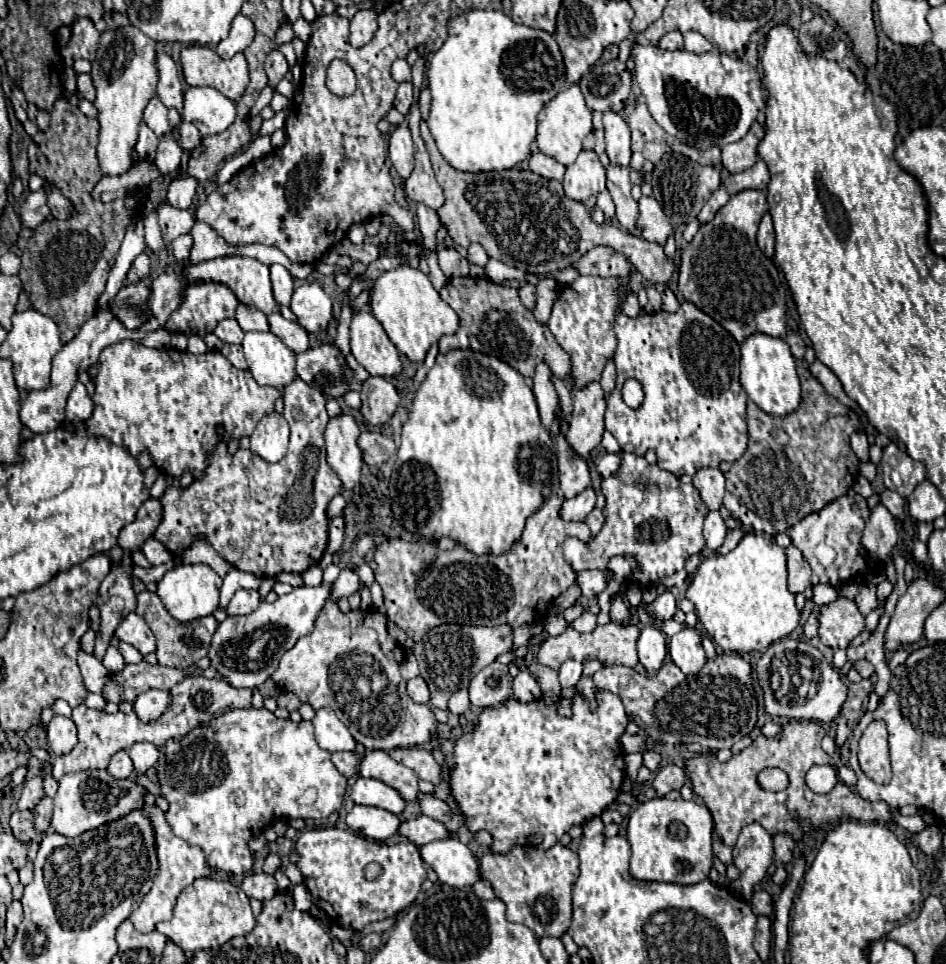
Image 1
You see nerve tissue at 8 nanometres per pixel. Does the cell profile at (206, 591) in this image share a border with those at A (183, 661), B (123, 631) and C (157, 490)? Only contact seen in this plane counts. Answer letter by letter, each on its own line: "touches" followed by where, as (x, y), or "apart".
A: touches (173, 616)
B: apart
C: apart

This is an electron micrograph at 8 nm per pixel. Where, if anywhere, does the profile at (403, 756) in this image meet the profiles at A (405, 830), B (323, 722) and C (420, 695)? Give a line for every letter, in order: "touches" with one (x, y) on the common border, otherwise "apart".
A: apart
B: apart
C: apart

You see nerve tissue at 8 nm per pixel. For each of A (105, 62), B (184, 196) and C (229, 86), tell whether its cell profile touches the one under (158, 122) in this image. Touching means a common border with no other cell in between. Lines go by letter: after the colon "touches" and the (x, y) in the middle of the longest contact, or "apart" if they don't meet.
A: touches (145, 107)
B: apart
C: apart

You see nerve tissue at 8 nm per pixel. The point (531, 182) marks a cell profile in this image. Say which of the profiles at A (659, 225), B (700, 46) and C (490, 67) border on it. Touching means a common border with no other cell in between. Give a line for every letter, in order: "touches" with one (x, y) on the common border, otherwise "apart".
A: touches (651, 241)
B: apart
C: touches (457, 168)

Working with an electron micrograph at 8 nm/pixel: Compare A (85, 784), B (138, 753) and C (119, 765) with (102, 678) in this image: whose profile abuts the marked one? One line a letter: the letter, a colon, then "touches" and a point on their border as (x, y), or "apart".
A: apart
B: apart
C: apart

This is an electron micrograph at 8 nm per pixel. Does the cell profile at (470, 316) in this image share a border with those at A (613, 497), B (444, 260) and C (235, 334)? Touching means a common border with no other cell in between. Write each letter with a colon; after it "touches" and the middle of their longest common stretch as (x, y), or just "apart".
A: apart
B: touches (458, 275)
C: apart

